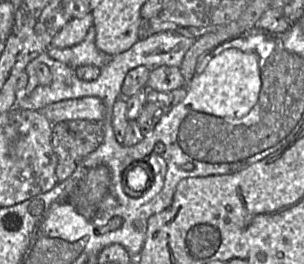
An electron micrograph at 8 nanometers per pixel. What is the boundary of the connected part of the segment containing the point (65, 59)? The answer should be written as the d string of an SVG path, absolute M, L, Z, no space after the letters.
M93 28L88 31L85 39L79 44L68 48L55 48L50 46L47 49L47 53L51 58L73 68L94 65L101 69L110 63L113 58L113 56L97 48L95 43L95 30Z

